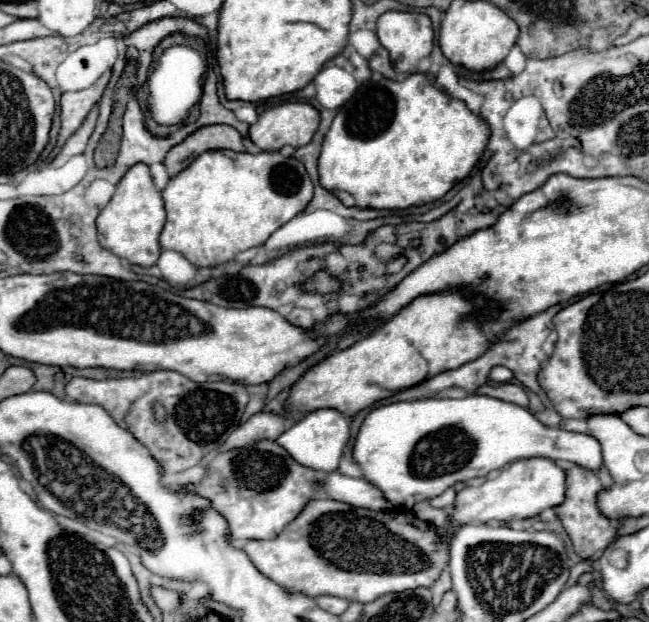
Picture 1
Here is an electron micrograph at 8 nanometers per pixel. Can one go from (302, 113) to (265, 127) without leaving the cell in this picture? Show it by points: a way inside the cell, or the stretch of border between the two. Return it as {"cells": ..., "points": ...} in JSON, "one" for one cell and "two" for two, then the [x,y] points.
{"cells":"one","points":[[295,122],[273,118]]}

